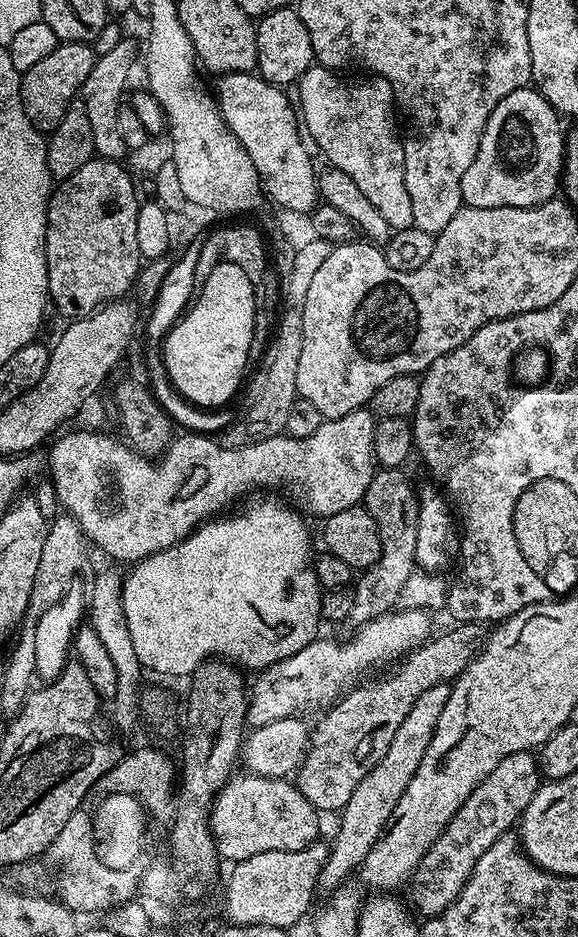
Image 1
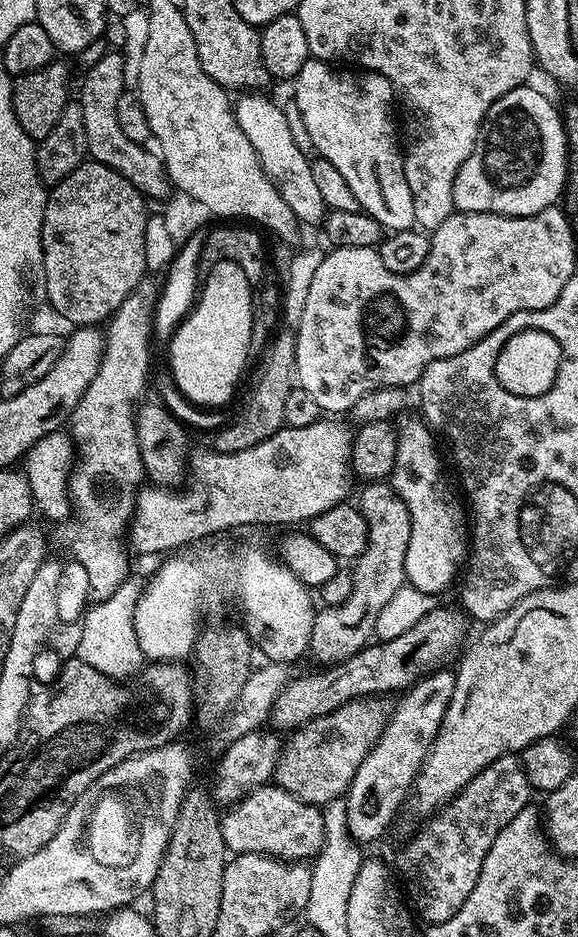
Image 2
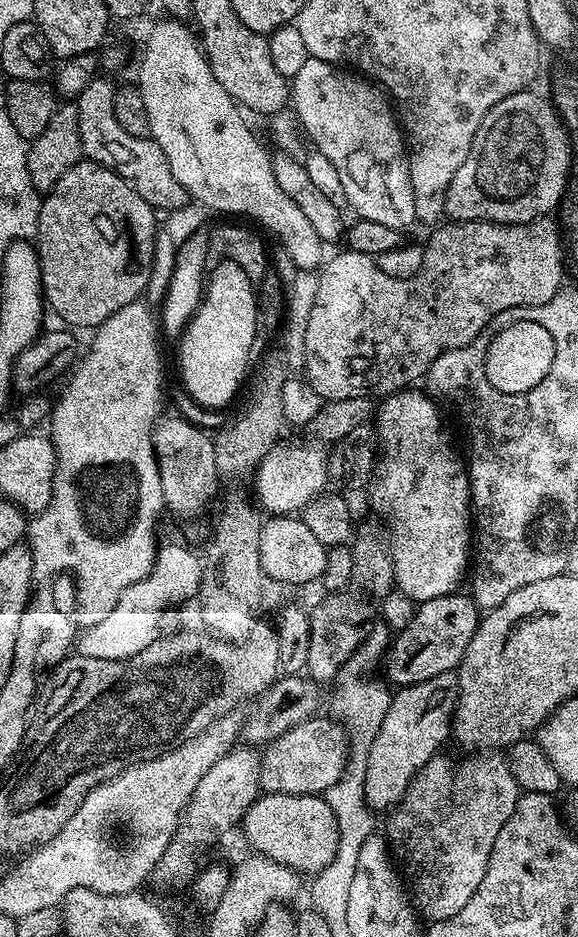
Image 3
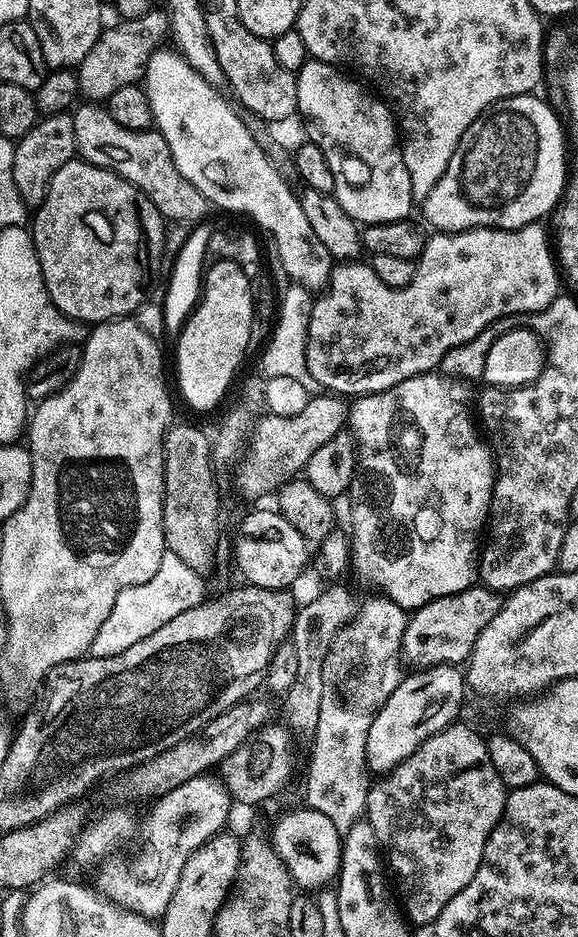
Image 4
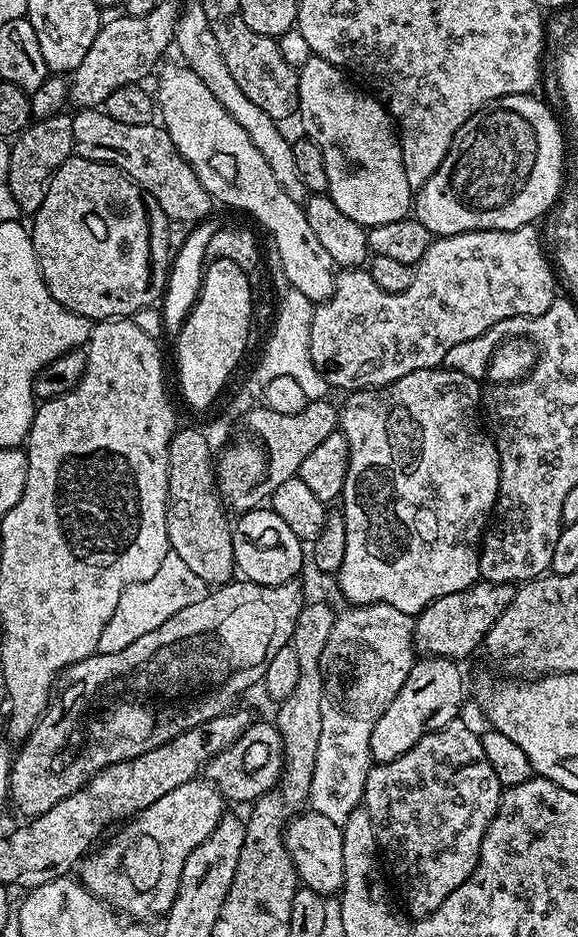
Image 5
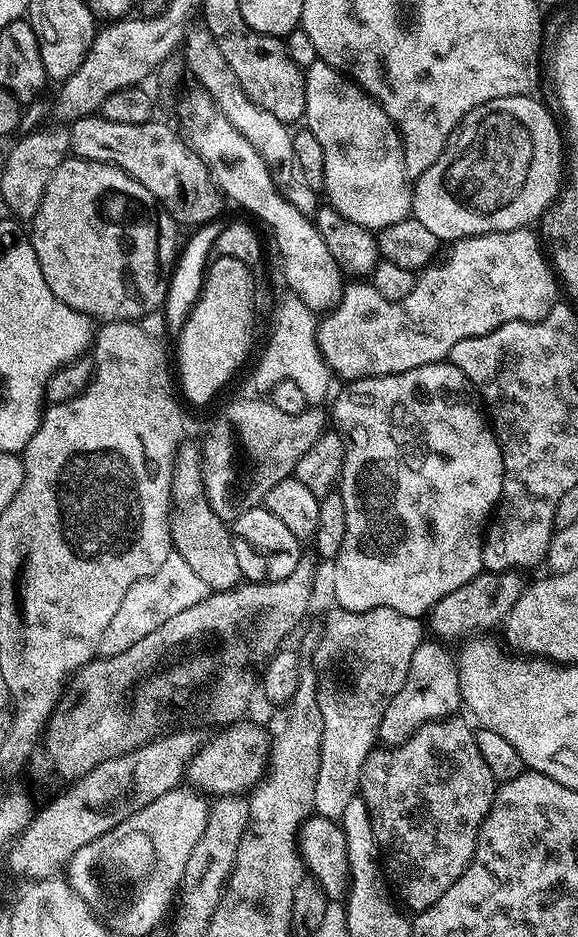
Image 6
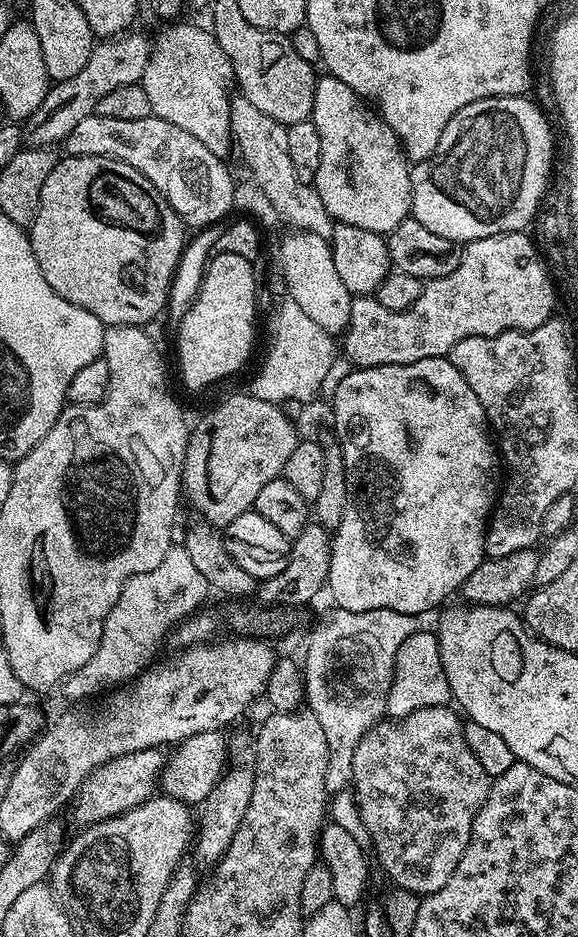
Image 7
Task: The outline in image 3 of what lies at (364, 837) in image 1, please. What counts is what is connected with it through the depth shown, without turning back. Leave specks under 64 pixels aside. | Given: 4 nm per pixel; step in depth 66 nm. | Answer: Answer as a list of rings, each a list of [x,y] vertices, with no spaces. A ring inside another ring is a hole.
[[[451,672],[438,674],[426,682],[412,684],[409,688],[400,688],[391,697],[391,704],[376,736],[373,738],[368,752],[368,768],[365,770],[364,801],[373,813],[387,813],[393,806],[399,804],[408,783],[415,778],[420,768],[432,756],[441,751],[444,739],[449,739],[452,717],[456,714],[456,693],[458,680]]]

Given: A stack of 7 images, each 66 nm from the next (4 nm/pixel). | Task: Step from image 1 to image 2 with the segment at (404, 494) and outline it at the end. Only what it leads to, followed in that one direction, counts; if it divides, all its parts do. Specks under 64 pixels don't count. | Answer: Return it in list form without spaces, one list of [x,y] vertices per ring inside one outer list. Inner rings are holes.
[[[368,482],[363,485],[360,492],[358,507],[360,513],[368,523],[368,545],[362,555],[356,557],[351,565],[352,589],[350,598],[338,606],[329,608],[321,607],[317,611],[314,622],[310,625],[308,634],[308,647],[311,655],[316,655],[321,660],[321,665],[335,666],[358,654],[362,648],[367,648],[375,633],[375,623],[378,621],[378,614],[385,608],[386,602],[397,593],[398,589],[406,584],[404,567],[406,566],[406,546],[410,546],[410,510],[402,498],[392,489],[388,482]]]

